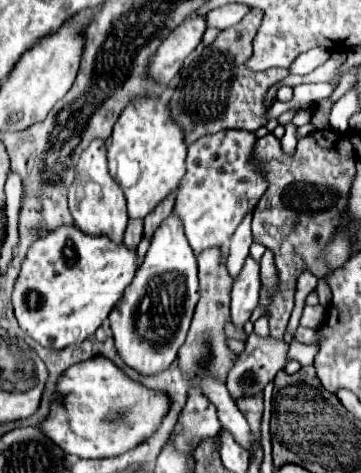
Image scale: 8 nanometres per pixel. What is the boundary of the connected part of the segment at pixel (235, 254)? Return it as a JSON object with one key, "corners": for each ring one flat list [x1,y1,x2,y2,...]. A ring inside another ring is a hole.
{"corners":[[253,212,248,213,248,217,244,219,244,223,234,231,232,239,230,239,230,255,228,255,228,271,232,273,232,277,236,279,238,269,242,269,244,259,248,257,248,249,252,245,251,221]]}

